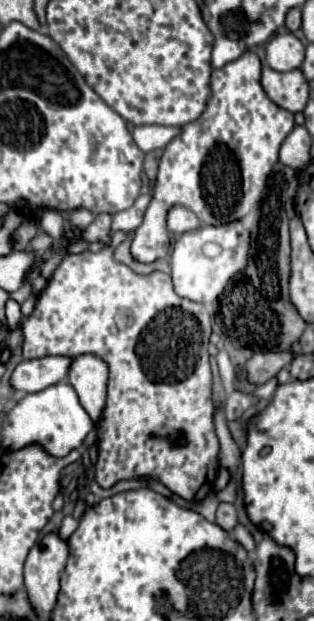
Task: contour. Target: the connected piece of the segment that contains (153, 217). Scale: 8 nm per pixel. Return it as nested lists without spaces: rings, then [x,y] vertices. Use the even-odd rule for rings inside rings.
[[[253,51],[243,53],[237,61],[225,65],[211,73],[211,97],[207,101],[205,111],[197,121],[181,127],[181,133],[163,149],[159,159],[159,175],[153,199],[145,211],[143,223],[137,227],[131,253],[141,263],[151,263],[159,257],[165,257],[169,251],[169,231],[165,227],[165,219],[171,207],[181,205],[191,209],[203,225],[225,225],[229,221],[243,219],[253,205],[261,199],[271,167],[277,163],[279,147],[283,139],[295,127],[293,113],[275,105],[261,87],[261,63]]]

